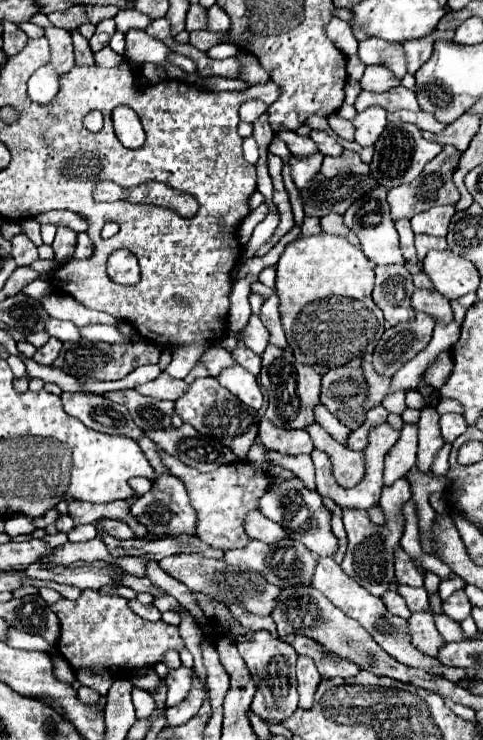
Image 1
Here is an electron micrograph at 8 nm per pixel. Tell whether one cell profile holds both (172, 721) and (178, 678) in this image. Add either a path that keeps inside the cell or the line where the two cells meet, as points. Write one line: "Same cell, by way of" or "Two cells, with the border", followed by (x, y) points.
Two cells, with the border (166, 708), (176, 707), (177, 705), (182, 704), (183, 701), (187, 700), (187, 697), (190, 696), (190, 692), (193, 686), (194, 676)

